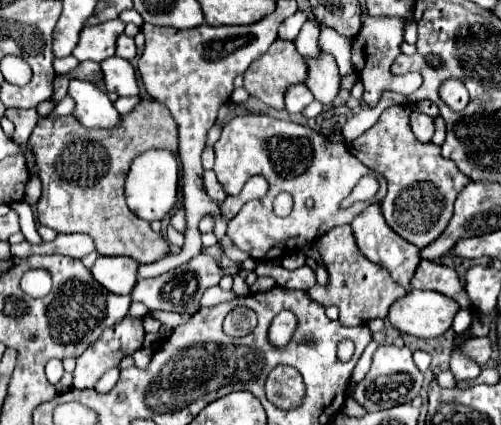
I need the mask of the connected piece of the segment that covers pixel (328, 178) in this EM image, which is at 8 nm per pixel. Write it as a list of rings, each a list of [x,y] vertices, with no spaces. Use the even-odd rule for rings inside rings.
[[[245,115],[235,117],[223,127],[223,133],[219,141],[215,143],[215,175],[229,195],[237,195],[245,181],[253,175],[263,175],[269,181],[269,193],[267,201],[263,203],[245,203],[239,215],[235,215],[229,221],[227,237],[233,241],[233,245],[245,253],[249,253],[257,261],[271,261],[279,259],[285,253],[299,249],[303,243],[311,243],[333,225],[345,225],[351,223],[357,213],[361,213],[367,205],[383,201],[387,193],[387,183],[383,175],[375,175],[371,169],[367,169],[355,155],[349,153],[349,149],[343,143],[331,143],[323,133],[291,123],[281,121],[271,115]],[[365,175],[375,175],[379,181],[379,191],[369,201],[353,203],[351,209],[343,211],[341,201],[353,191],[357,181]],[[281,193],[291,193],[295,205],[291,215],[277,217],[273,215],[273,199]]]

